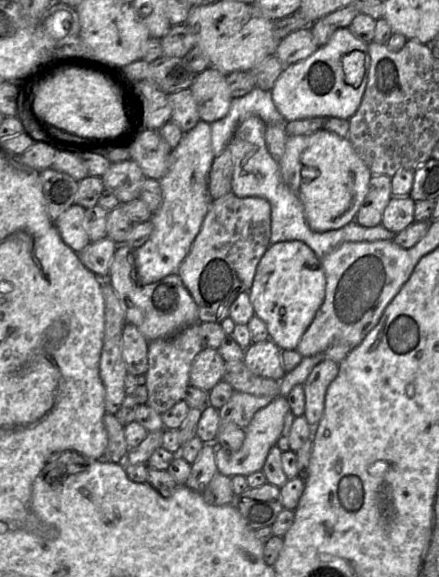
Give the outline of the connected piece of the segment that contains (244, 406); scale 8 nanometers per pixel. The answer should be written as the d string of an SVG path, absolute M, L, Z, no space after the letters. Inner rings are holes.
M234 391L229 401L219 409L220 424L235 423L244 429L254 414L272 402L274 398L273 396L256 396Z

